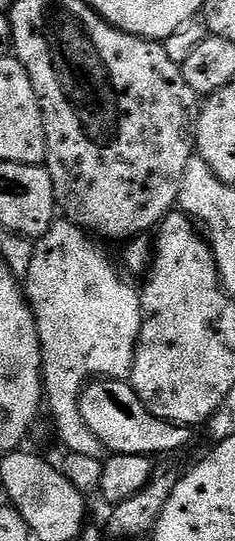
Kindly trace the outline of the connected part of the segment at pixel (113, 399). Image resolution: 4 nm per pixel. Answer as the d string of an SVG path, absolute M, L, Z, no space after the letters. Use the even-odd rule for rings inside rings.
M126 380L91 381L82 391L80 416L84 416L84 424L92 428L92 436L96 436L110 454L153 459L154 454L174 454L184 449L195 434L191 427L152 416Z

